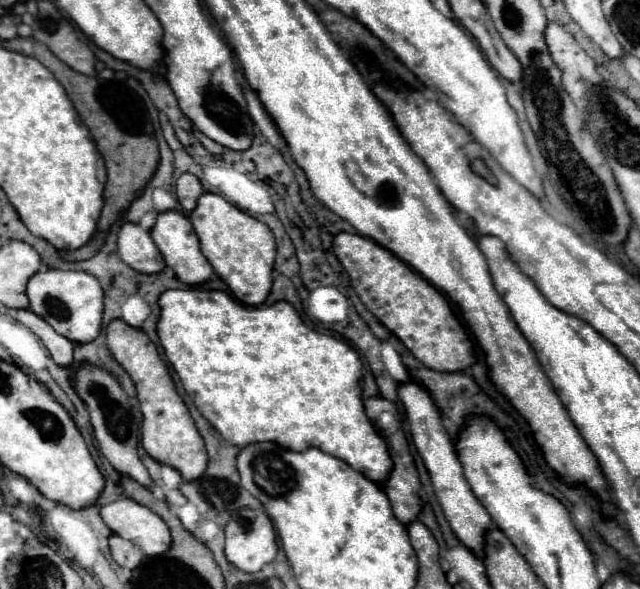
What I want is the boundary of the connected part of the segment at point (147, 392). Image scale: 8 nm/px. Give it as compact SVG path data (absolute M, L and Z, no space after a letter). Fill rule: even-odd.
M114 319L106 327L106 337L108 337L108 349L112 351L114 359L126 369L126 373L132 377L136 391L138 391L138 401L140 401L140 411L142 411L142 447L144 451L156 459L158 463L170 465L180 475L184 481L194 481L198 479L204 469L206 469L206 449L200 433L196 431L196 425L184 405L184 401L178 397L172 377L168 375L166 365L162 363L158 349L154 351L154 343L148 339L148 335L136 327L130 327L128 323Z

